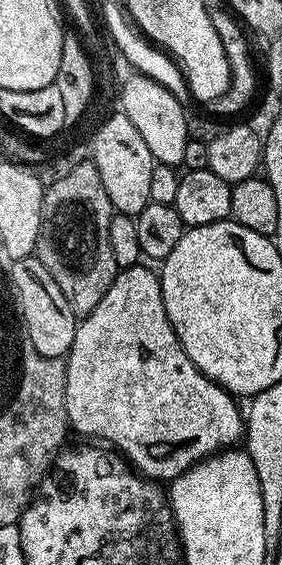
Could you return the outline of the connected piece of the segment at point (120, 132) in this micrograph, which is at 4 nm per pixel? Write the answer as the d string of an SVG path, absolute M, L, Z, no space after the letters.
M114 113L91 138L91 160L99 171L99 179L103 179L103 191L107 191L107 199L114 210L136 217L151 201L151 171L155 162L147 143L143 143L143 135L135 131L135 123L131 123L125 113Z

